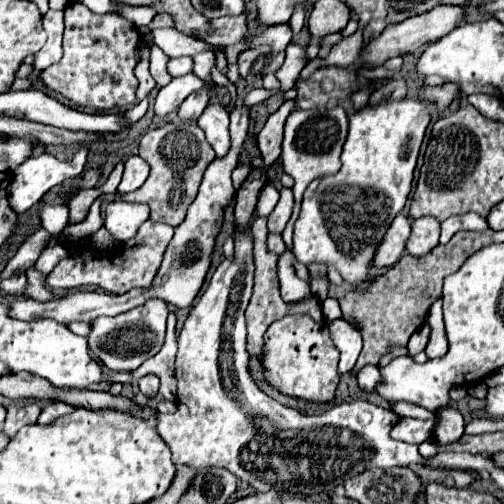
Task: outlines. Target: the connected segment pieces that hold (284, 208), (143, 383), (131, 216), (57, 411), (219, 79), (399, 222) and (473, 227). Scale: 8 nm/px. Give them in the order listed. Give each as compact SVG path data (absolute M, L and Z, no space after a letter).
M290 188L280 190L279 201L267 219L267 226L270 233L282 234L289 221L294 206L294 195Z
M145 375L139 379L139 391L147 397L157 397L159 393L159 377L157 375Z
M109 203L105 209L105 227L109 233L125 243L137 235L137 229L149 219L149 209L145 203Z
M53 401L53 403L49 403L49 405L45 405L45 407L43 407L43 411L41 411L41 415L39 415L37 423L47 425L47 423L55 421L57 417L61 417L61 415L65 415L65 413L71 413L71 411L73 411L73 407L71 407L71 405L65 405L65 403Z
M214 67L211 71L211 78L213 79L214 83L224 86L230 92L231 103L230 106L227 108L227 110L231 112L234 109L235 102L237 100L236 86L233 83L231 83L228 80L228 78L223 73L221 73L216 67Z
M399 213L387 231L387 237L383 237L383 245L379 245L379 253L375 255L375 265L377 267L395 265L405 251L409 235L411 235L411 219Z
M477 213L449 217L441 223L441 243L447 243L457 231L485 231L487 227L487 219Z

